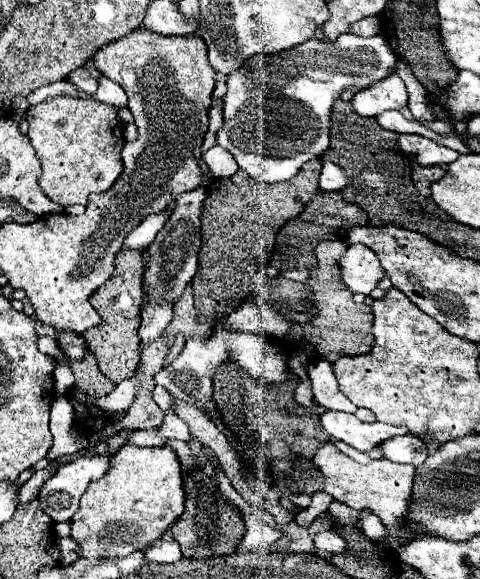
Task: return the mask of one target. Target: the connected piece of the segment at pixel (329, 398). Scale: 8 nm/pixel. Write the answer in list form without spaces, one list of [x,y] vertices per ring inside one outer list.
[[[315,360],[309,364],[309,378],[313,384],[315,400],[327,410],[337,410],[354,414],[357,407],[337,388],[333,376],[333,364],[329,360]]]

